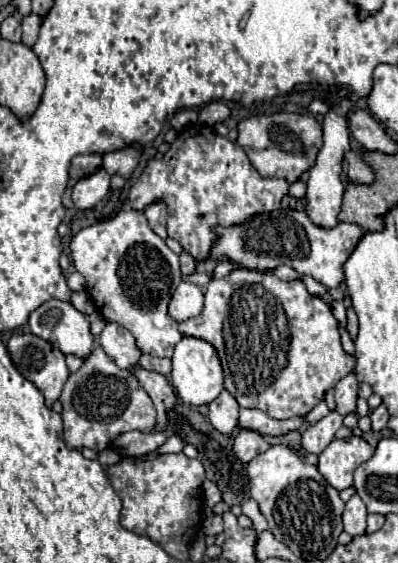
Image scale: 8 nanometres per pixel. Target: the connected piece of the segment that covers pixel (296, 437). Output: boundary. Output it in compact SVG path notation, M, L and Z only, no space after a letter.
M292 431L292 433L286 433L286 435L280 435L280 437L270 437L270 435L266 435L264 439L270 443L270 445L278 445L278 443L282 443L282 445L288 445L290 449L294 449L294 451L302 451L302 445L300 445L300 431Z

